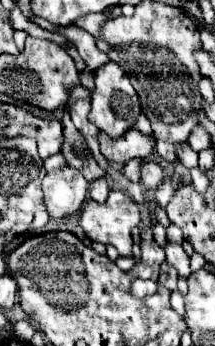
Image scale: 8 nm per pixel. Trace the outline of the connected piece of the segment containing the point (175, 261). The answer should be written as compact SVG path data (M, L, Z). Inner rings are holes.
M167 243L167 245L165 245L165 253L167 253L167 261L179 271L179 275L183 275L183 277L189 277L189 275L191 275L189 257L187 257L187 253L183 251L181 245Z

